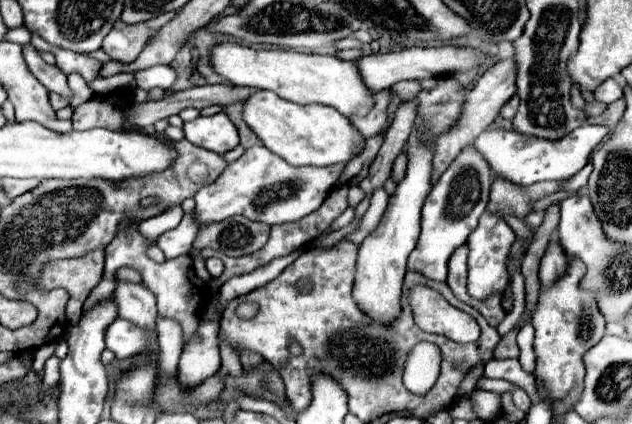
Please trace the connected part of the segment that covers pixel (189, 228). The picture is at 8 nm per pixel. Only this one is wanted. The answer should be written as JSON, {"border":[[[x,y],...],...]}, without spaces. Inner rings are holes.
{"border":[[[185,214],[177,228],[173,228],[173,230],[161,234],[161,238],[157,238],[157,246],[163,250],[165,258],[177,258],[181,254],[189,254],[197,232],[199,232],[197,222],[193,220],[191,214]]]}

